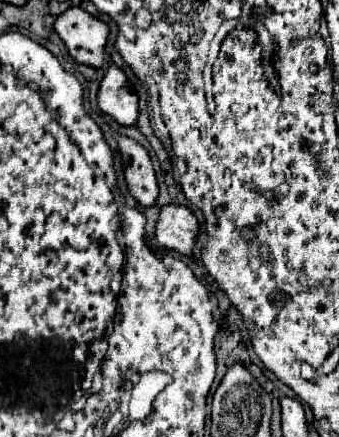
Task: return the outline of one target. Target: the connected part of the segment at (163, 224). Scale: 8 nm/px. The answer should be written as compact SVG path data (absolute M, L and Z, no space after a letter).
M170 203L160 209L154 235L162 247L190 255L198 235L198 221L188 207Z

